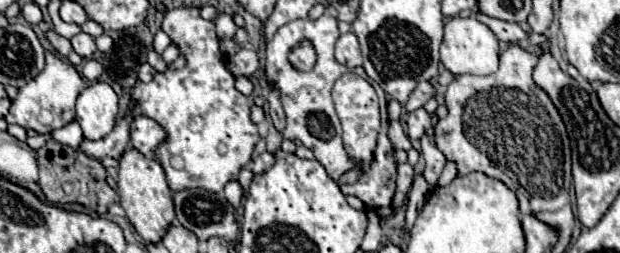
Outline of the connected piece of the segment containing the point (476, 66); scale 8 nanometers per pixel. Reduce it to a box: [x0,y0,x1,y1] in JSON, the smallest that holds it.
[441,17,499,75]

